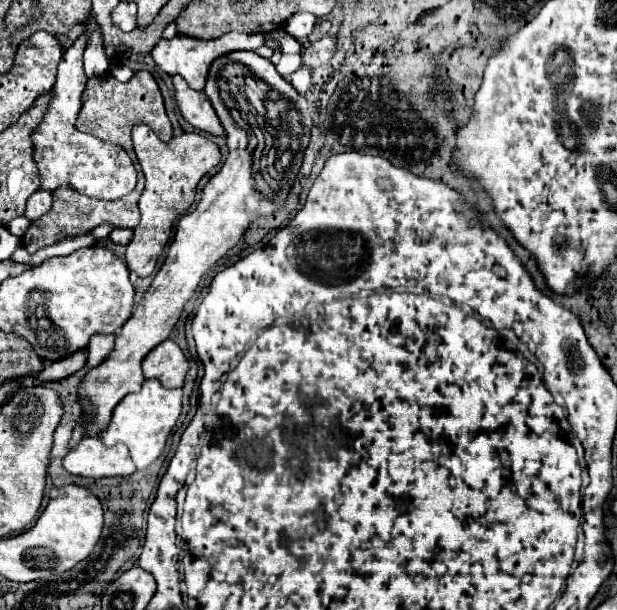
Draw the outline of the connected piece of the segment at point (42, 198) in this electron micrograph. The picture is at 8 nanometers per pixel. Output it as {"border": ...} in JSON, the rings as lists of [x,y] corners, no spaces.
{"border":[[[34,192],[28,200],[28,206],[26,206],[26,212],[24,216],[34,222],[38,220],[40,216],[44,216],[48,210],[52,208],[52,194],[46,194],[46,192]]]}

